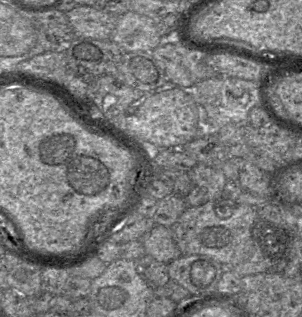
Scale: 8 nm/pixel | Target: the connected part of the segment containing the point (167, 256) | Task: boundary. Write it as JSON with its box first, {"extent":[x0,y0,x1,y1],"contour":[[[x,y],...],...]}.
{"extent":[141,225,181,263],"contour":[[[153,225],[141,238],[145,253],[158,261],[169,263],[181,256],[171,227]]]}

